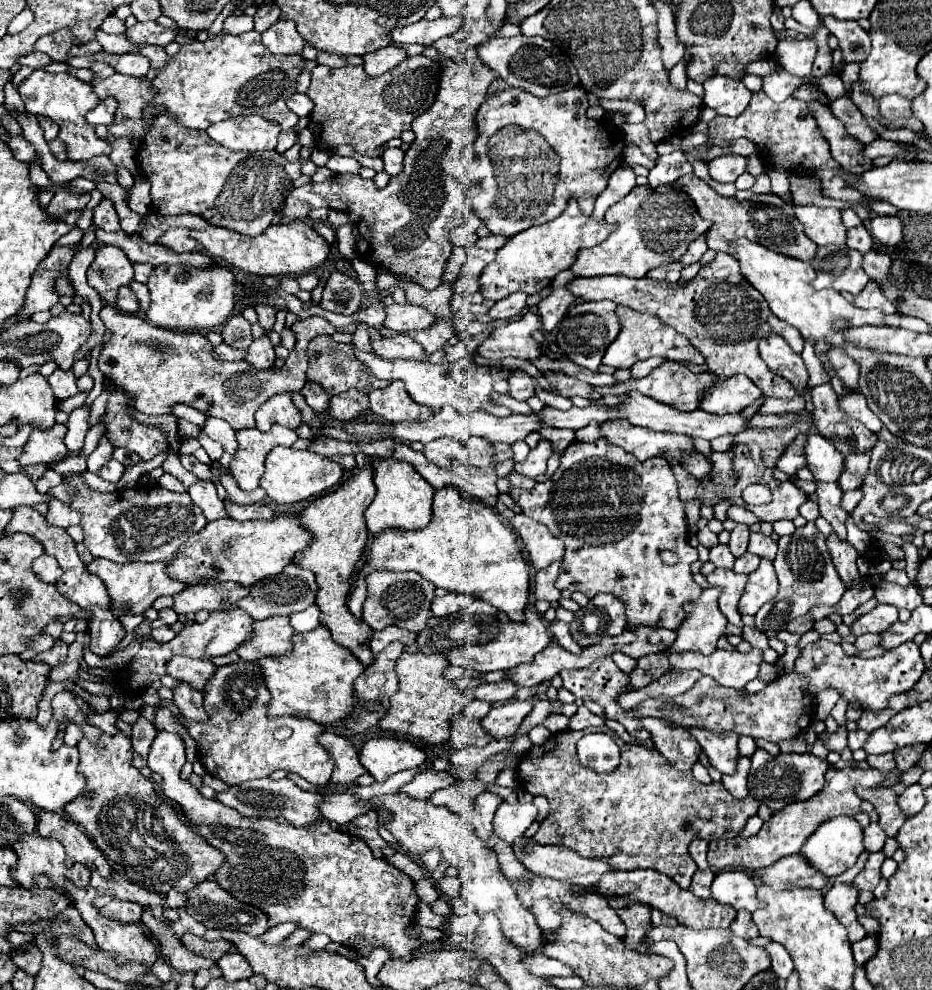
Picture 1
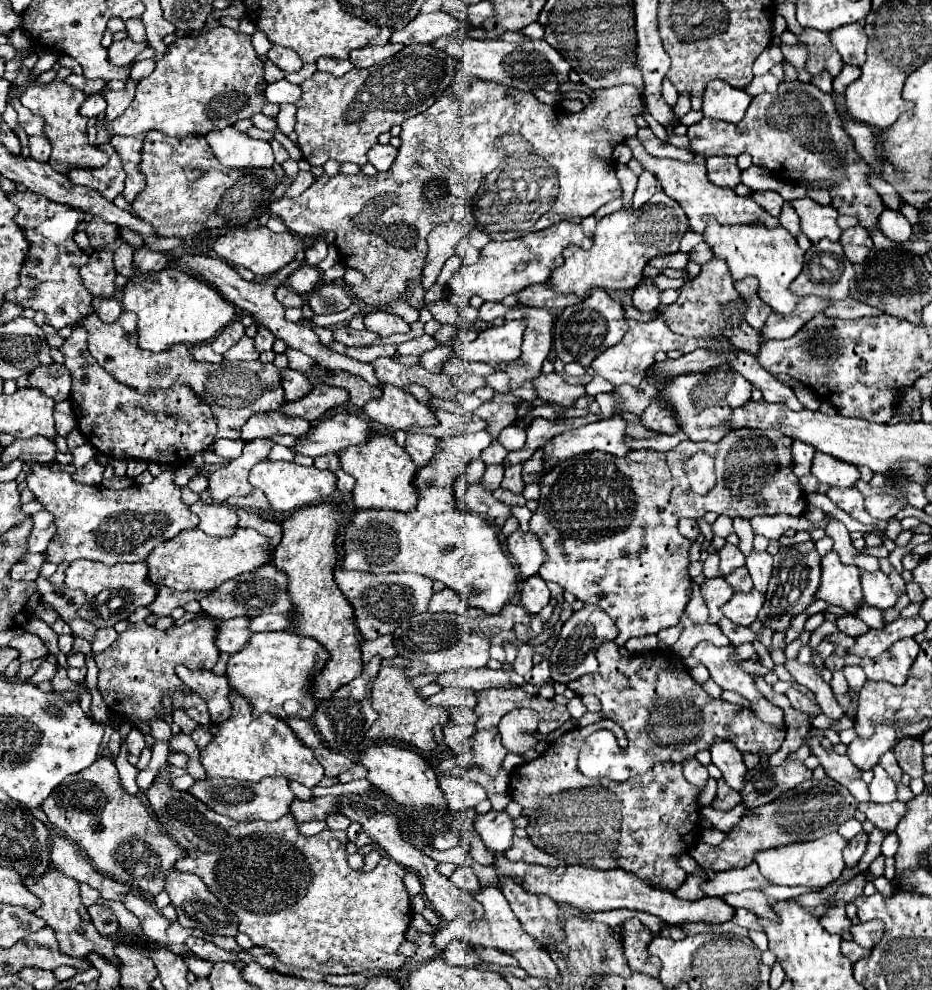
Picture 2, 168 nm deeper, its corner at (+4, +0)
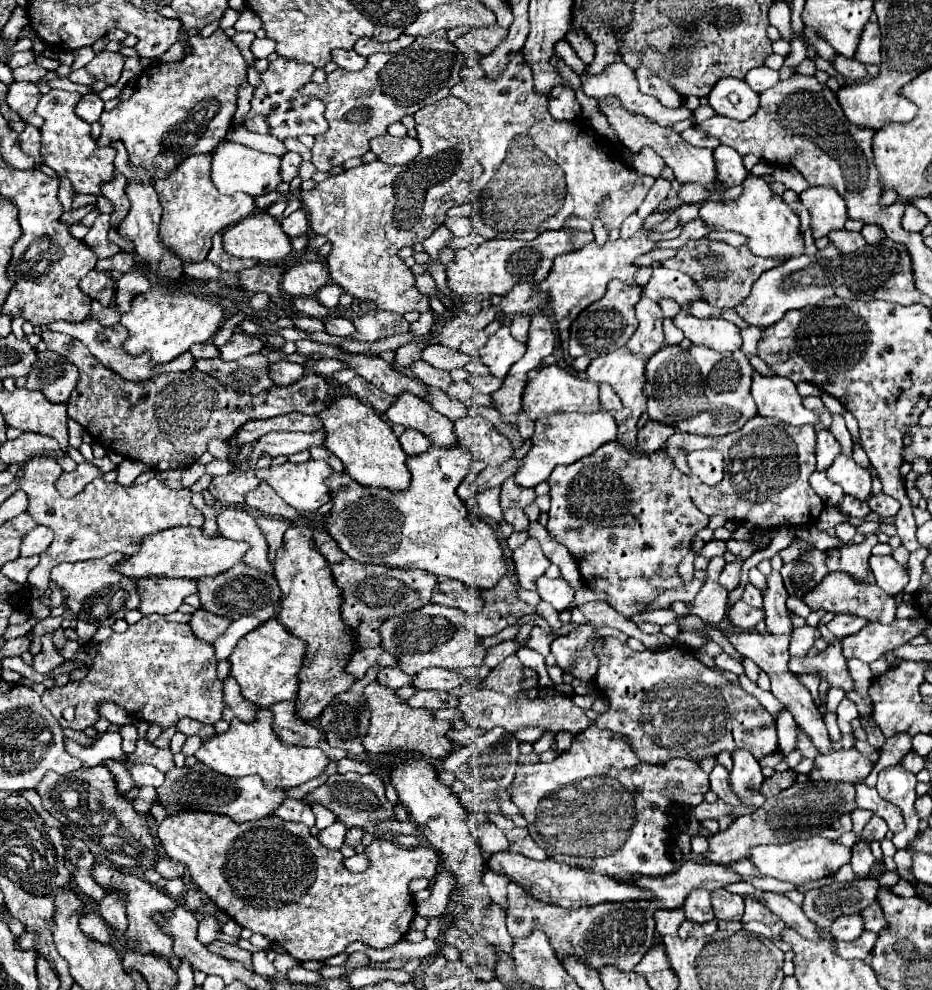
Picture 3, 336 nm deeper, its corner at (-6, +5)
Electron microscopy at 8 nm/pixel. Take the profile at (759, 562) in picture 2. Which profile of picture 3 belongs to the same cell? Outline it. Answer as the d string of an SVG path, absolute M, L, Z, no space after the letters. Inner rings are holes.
M772 570L766 578L766 592L764 592L764 612L766 612L766 626L770 634L792 634L792 624L786 610L786 588L782 582L780 572Z

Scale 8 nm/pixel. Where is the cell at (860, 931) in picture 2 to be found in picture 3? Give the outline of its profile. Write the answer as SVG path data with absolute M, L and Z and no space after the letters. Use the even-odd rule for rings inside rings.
M874 902L872 906L868 906L862 912L862 918L864 918L864 928L870 930L870 932L874 932L874 934L880 934L884 928L888 928L886 916L884 916L882 908L878 906L878 902Z

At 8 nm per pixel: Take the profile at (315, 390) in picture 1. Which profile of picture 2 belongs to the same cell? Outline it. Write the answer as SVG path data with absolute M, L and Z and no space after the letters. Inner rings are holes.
M294 369L280 371L280 377L282 377L282 389L284 389L284 399L286 401L296 401L298 397L304 397L304 393L312 389L310 381Z

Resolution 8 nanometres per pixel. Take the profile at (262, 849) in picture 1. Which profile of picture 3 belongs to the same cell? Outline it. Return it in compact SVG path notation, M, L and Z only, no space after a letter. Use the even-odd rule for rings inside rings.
M180 812L168 814L158 828L160 844L166 854L188 868L190 878L240 926L258 932L270 942L288 950L298 962L328 960L348 948L352 942L364 942L376 950L398 944L410 930L416 914L414 898L408 888L414 878L432 880L438 872L438 852L430 846L412 850L398 848L386 838L376 838L368 848L370 868L362 874L346 870L340 850L322 846L304 824L280 820L278 816L260 818L256 822L236 824L230 816L212 816L212 812Z

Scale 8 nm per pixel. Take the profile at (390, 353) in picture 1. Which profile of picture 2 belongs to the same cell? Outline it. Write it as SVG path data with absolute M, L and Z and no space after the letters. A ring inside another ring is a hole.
M336 325L332 327L332 333L334 333L334 339L348 345L348 347L360 347L360 345L370 345L374 343L378 337L374 337L374 333L370 331L354 331L350 329L348 325Z

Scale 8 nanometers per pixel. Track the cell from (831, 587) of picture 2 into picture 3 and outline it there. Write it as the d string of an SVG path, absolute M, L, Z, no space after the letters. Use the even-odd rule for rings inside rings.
M830 572L826 574L826 578L804 596L804 602L812 608L824 608L828 612L836 612L836 614L856 614L862 616L870 622L880 622L880 624L892 624L892 620L896 618L896 600L892 596L888 596L884 590L876 588L876 584L868 584L868 582L860 582L854 576L848 576L848 572Z

